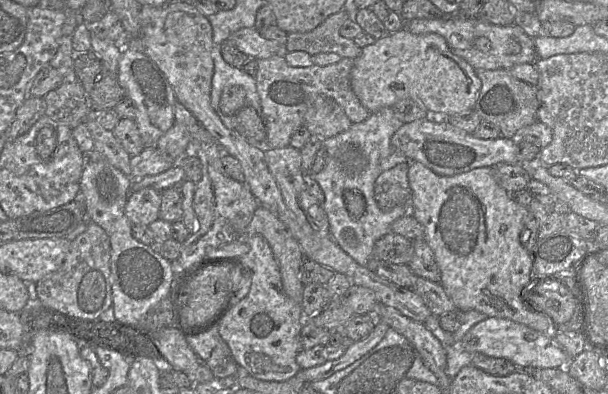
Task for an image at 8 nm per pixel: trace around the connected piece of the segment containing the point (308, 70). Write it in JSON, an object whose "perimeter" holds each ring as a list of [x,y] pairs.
{"perimeter":[[[283,53],[258,60],[256,74],[257,91],[260,96],[263,122],[266,126],[264,148],[285,148],[295,131],[303,126],[304,114],[310,102],[323,94],[333,98],[345,111],[352,123],[360,123],[371,114],[352,90],[350,74],[355,59],[342,58],[327,66],[292,67],[287,64]]]}

